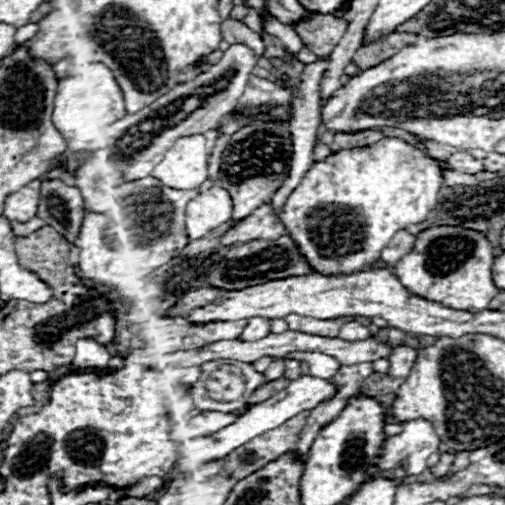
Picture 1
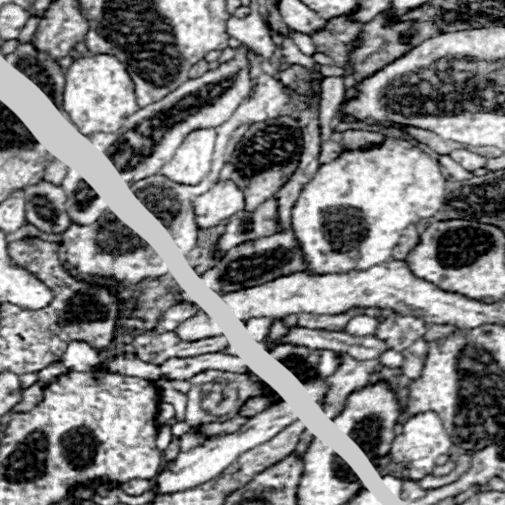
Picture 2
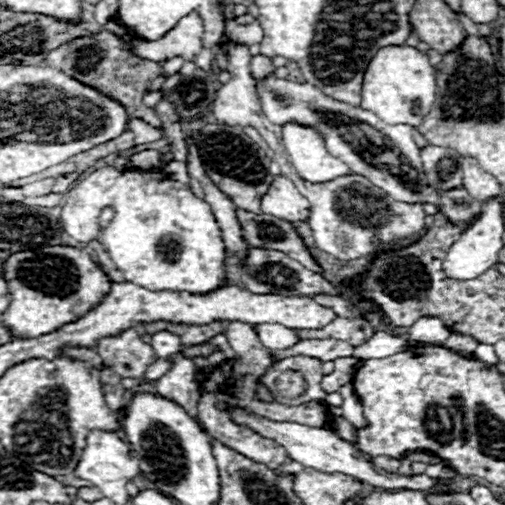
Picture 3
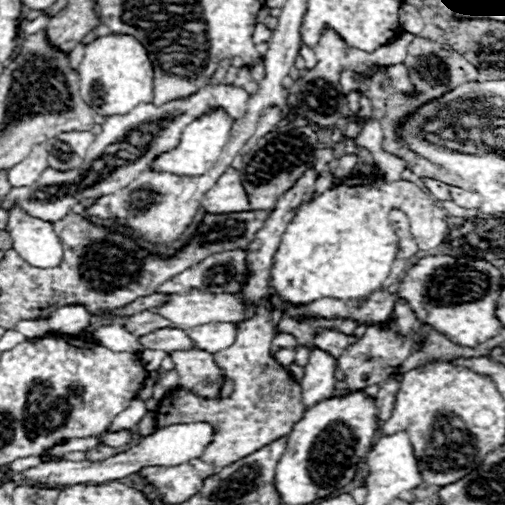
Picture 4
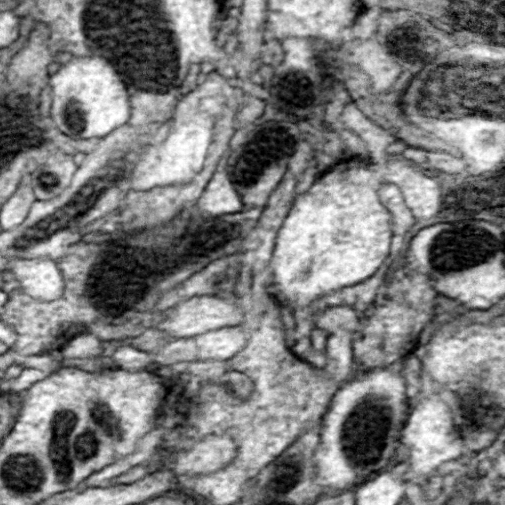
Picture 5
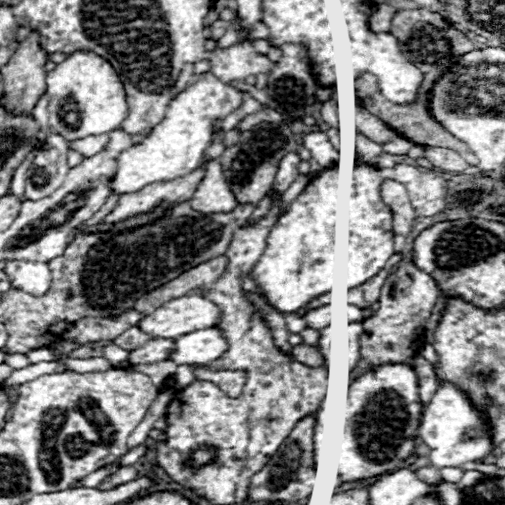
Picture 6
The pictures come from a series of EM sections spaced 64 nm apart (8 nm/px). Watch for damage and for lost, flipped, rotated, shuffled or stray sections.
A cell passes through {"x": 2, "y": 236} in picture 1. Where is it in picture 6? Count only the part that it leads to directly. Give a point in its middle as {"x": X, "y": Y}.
{"x": 34, "y": 278}

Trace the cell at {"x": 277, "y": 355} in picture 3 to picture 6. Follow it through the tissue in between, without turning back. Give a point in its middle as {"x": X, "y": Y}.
{"x": 158, "y": 351}

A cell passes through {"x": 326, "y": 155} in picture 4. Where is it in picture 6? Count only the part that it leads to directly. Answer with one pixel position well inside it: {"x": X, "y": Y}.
{"x": 290, "y": 168}

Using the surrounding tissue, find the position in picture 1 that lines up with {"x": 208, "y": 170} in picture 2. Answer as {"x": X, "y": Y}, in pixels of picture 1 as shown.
{"x": 199, "y": 173}

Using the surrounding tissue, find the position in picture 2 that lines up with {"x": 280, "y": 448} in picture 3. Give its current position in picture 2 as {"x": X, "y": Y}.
{"x": 234, "y": 461}

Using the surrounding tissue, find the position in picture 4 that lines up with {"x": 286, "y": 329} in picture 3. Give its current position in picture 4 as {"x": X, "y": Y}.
{"x": 213, "y": 327}

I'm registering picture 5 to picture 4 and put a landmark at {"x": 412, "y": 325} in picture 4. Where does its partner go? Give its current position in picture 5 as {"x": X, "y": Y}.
{"x": 422, "y": 298}

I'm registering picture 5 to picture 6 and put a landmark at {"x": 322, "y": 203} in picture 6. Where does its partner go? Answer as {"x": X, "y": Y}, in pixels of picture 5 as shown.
{"x": 328, "y": 203}

